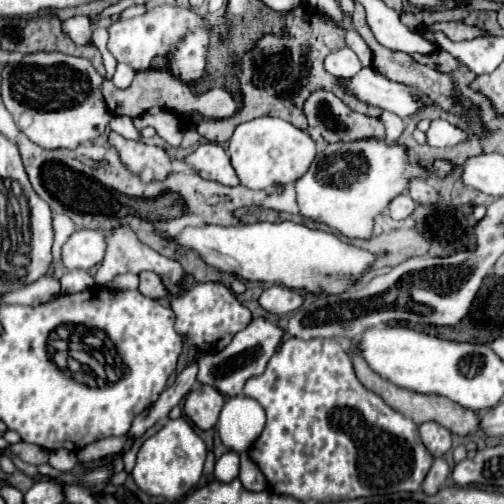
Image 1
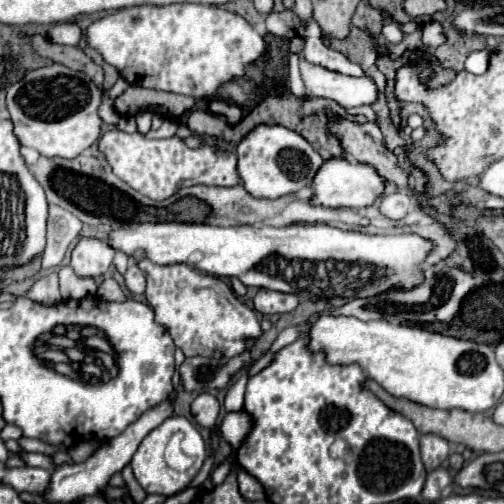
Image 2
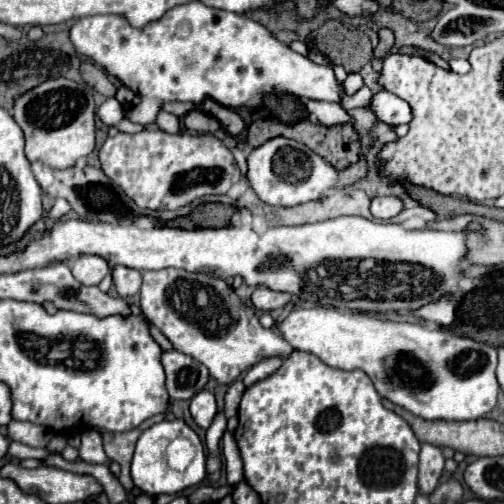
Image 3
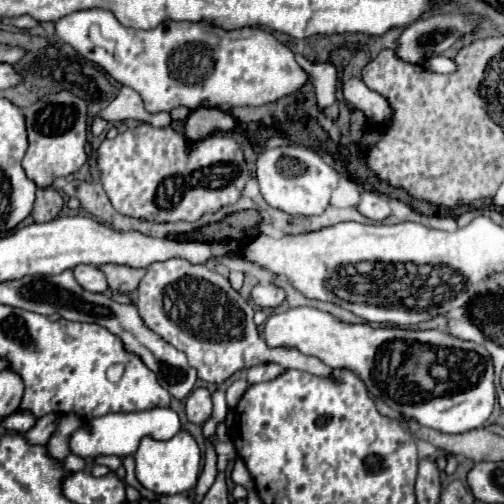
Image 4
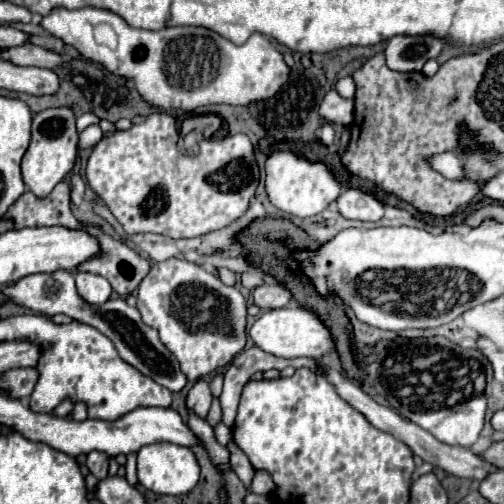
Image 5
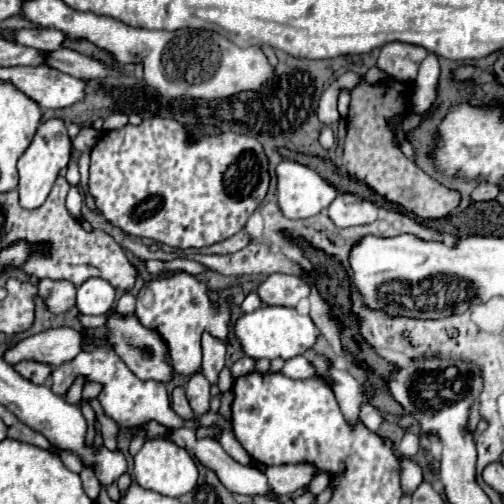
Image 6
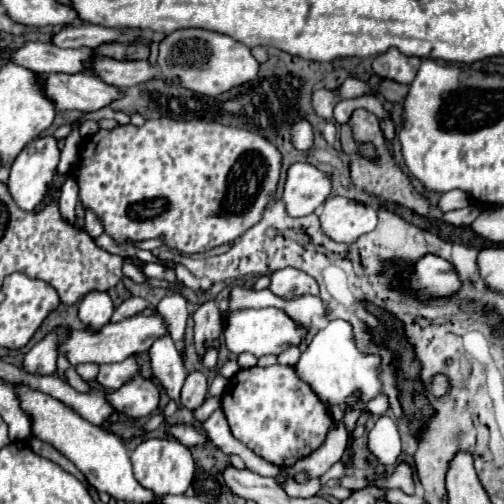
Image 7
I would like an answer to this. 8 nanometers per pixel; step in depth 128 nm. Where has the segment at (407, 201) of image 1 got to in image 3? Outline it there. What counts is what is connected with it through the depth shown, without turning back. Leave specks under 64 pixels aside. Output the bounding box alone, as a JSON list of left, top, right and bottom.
[372,196,404,220]

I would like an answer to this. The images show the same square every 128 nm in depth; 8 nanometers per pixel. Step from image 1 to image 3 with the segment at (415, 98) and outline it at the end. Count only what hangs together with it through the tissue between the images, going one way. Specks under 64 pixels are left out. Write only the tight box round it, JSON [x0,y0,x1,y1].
[70,4,344,124]

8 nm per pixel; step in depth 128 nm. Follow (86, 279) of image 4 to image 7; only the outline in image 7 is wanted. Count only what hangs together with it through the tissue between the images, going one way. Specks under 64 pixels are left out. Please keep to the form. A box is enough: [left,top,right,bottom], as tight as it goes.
[78,290,114,330]

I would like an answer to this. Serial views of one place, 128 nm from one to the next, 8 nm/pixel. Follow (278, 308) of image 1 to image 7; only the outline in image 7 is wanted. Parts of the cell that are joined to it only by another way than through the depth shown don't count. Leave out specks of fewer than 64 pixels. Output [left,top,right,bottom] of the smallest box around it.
[268,268,318,300]

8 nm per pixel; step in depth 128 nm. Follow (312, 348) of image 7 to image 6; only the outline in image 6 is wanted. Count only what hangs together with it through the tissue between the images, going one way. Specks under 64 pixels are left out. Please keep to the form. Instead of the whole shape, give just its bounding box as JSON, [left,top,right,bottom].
[282,356,316,378]

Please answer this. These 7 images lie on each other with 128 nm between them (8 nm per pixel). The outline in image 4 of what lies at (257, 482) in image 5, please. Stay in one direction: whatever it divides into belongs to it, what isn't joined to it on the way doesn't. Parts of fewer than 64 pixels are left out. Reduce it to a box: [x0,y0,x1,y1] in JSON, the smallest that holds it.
[232,456,255,490]

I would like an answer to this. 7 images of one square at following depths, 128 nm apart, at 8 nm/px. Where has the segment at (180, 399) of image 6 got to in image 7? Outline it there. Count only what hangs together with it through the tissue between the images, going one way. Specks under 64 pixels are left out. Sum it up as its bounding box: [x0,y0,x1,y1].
[150,334,188,408]

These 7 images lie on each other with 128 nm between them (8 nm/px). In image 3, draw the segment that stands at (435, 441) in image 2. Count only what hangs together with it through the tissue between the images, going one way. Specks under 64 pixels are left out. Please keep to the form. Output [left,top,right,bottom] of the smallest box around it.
[418,444,444,494]

